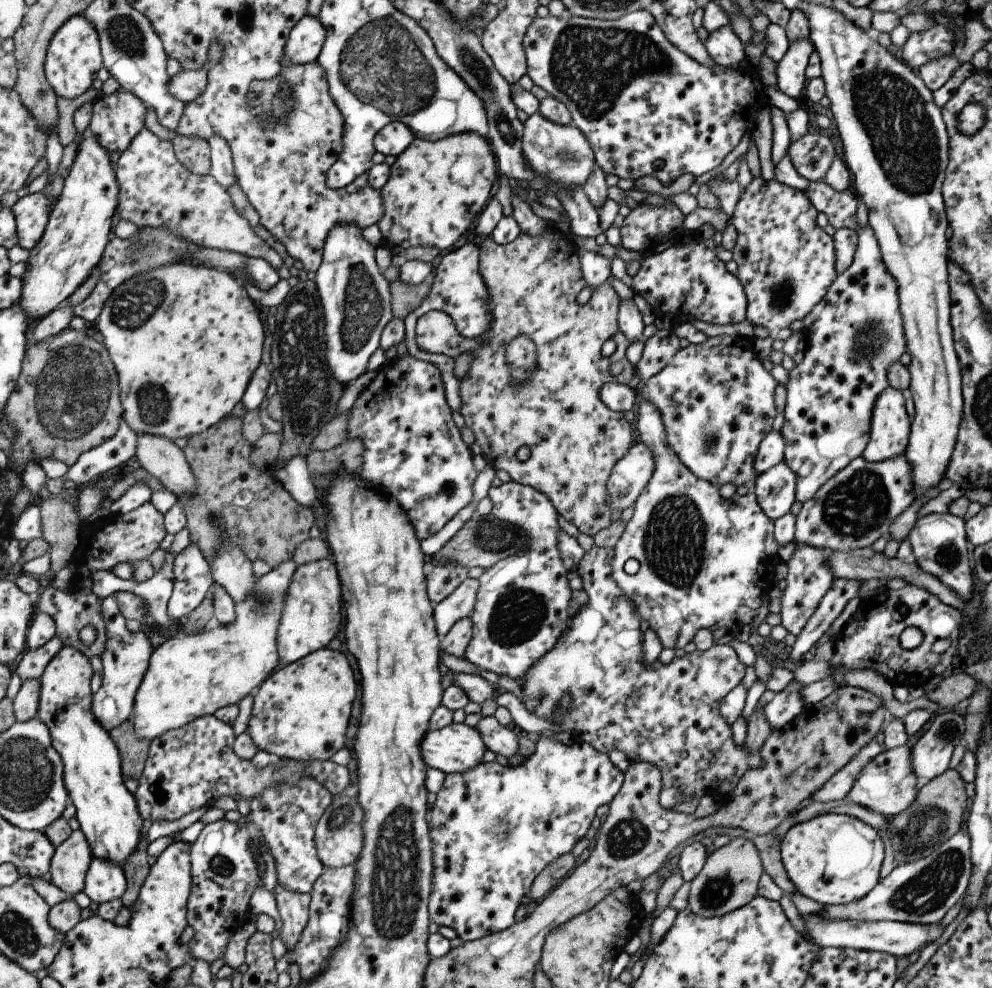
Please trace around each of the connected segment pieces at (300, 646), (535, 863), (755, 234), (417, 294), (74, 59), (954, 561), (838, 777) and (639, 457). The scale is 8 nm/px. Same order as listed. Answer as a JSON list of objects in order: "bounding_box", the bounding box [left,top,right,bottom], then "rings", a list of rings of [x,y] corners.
[{"bounding_box":[278,558,342,667],"rings":[[[332,558],[300,565],[288,589],[278,627],[278,656],[280,667],[292,664],[311,652],[323,649],[338,634],[342,624],[342,594],[340,578]]]},{"bounding_box":[428,736,624,941],"rings":[[[540,736],[535,744],[534,753],[525,758],[518,766],[510,764],[502,766],[496,761],[480,763],[474,768],[460,774],[448,774],[442,782],[442,788],[436,794],[436,801],[428,812],[430,838],[432,839],[432,860],[434,863],[434,876],[432,877],[432,892],[429,896],[429,919],[438,926],[450,926],[457,932],[457,936],[464,941],[474,941],[482,937],[502,932],[516,922],[514,913],[518,910],[522,898],[529,894],[530,887],[536,876],[540,874],[554,860],[564,854],[570,854],[572,848],[586,836],[592,820],[596,816],[598,806],[609,804],[620,790],[624,780],[624,773],[618,769],[608,757],[607,753],[600,753],[592,746],[575,740],[566,746],[556,740],[556,736]]]},{"bounding_box":[731,177,836,331],"rings":[[[754,177],[740,192],[734,216],[731,218],[731,225],[737,232],[733,260],[738,265],[737,277],[743,284],[748,300],[746,319],[753,326],[762,326],[769,331],[789,328],[794,320],[803,320],[824,298],[828,287],[836,280],[834,239],[816,223],[818,213],[811,200],[808,200],[806,192],[790,188],[776,179]]]},{"bounding_box":[391,279,431,319],"rings":[[[397,279],[391,284],[391,308],[394,317],[405,319],[410,312],[414,312],[430,294],[431,284],[425,280],[418,286],[403,283]]]},{"bounding_box":[45,13,103,98],"rings":[[[81,13],[68,18],[52,37],[45,56],[46,80],[60,98],[76,98],[91,88],[97,72],[103,67],[100,40],[92,22]]]},{"bounding_box":[908,513,974,604],"rings":[[[951,513],[930,514],[915,520],[914,528],[908,535],[912,544],[911,559],[922,570],[936,576],[942,584],[952,588],[956,596],[967,604],[974,595],[974,582],[972,582],[973,566],[968,557],[968,538],[965,530],[965,521]]]},{"bounding_box":[807,740,885,803],"rings":[[[872,740],[872,742],[870,742],[868,746],[864,746],[844,768],[835,772],[820,790],[816,790],[807,802],[814,800],[828,803],[834,802],[835,800],[846,799],[848,792],[850,792],[852,788],[852,784],[854,784],[854,780],[856,780],[856,776],[860,774],[860,770],[862,770],[865,765],[870,764],[870,762],[885,749],[884,746],[878,744],[878,740]]]},{"bounding_box":[607,442,654,510],"rings":[[[640,442],[628,450],[628,454],[616,462],[608,479],[607,504],[612,510],[624,510],[632,506],[653,475],[654,456],[650,448]]]}]

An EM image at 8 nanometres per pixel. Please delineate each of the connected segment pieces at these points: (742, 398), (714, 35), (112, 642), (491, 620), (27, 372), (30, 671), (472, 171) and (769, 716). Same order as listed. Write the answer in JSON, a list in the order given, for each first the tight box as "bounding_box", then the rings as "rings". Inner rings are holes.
[{"bounding_box":[637,335,778,487],"rings":[[[727,335],[714,336],[712,338],[708,337],[706,341],[694,344],[692,343],[686,348],[678,350],[674,354],[674,358],[670,360],[670,364],[660,370],[656,376],[652,376],[643,384],[641,387],[637,387],[639,393],[639,399],[650,400],[662,414],[662,422],[665,426],[665,431],[667,434],[666,444],[672,448],[672,452],[678,456],[680,462],[684,464],[686,468],[696,478],[701,478],[715,484],[717,487],[721,487],[724,484],[734,484],[734,486],[742,486],[742,484],[752,485],[754,484],[757,476],[756,470],[754,470],[754,458],[756,458],[756,452],[758,452],[759,444],[762,439],[772,431],[772,422],[776,418],[776,406],[774,405],[774,392],[776,392],[776,386],[778,383],[770,374],[770,371],[766,370],[762,365],[762,361],[756,355],[753,350],[753,341],[744,346],[740,344],[740,337],[738,340],[733,340]]]},{"bounding_box":[704,26,746,68],"rings":[[[722,26],[709,34],[704,46],[706,46],[708,54],[712,56],[714,63],[722,68],[736,68],[742,65],[746,58],[744,44],[732,31],[731,26]]]},{"bounding_box":[92,593,155,731],"rings":[[[116,593],[102,599],[102,616],[104,624],[106,624],[108,644],[106,644],[104,654],[100,656],[103,666],[102,685],[98,692],[92,695],[92,712],[94,712],[96,720],[100,722],[100,726],[111,731],[114,727],[120,726],[124,720],[129,720],[136,692],[144,680],[150,656],[152,656],[155,648],[144,632],[132,633],[128,631],[126,619],[118,606]]]},{"bounding_box":[464,481,573,681],"rings":[[[516,481],[491,486],[487,496],[492,502],[492,516],[524,528],[530,540],[526,550],[493,564],[477,578],[480,586],[470,616],[474,624],[473,638],[464,658],[481,670],[518,681],[526,676],[536,660],[555,647],[567,630],[573,590],[570,590],[568,570],[558,550],[559,512],[548,497]]]},{"bounding_box":[3,328,123,475],"rings":[[[65,328],[56,336],[28,343],[16,388],[8,398],[3,413],[6,413],[12,429],[18,430],[7,459],[8,469],[19,475],[30,460],[39,462],[42,458],[58,458],[71,467],[80,454],[110,440],[120,428],[123,408],[118,374],[102,340],[88,331]]]},{"bounding_box":[13,635,63,681],"rings":[[[54,635],[44,646],[36,650],[26,650],[20,660],[13,665],[13,670],[26,681],[39,679],[50,661],[62,650],[63,642]]]},{"bounding_box":[378,132,499,252],"rings":[[[462,132],[437,141],[415,137],[390,165],[390,178],[380,189],[384,216],[378,222],[382,233],[379,246],[396,244],[396,252],[414,246],[448,250],[474,226],[494,194],[499,174],[488,139],[478,132]]]},{"bounding_box":[764,680,806,729],"rings":[[[792,680],[782,692],[776,693],[770,703],[764,707],[764,716],[772,729],[779,729],[802,714],[802,710],[806,708],[802,702],[802,688],[804,685],[800,684],[798,680]]]}]

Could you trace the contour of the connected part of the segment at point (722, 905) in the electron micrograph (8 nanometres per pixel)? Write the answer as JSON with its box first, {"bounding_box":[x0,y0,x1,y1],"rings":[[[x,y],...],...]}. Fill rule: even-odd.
{"bounding_box":[688,838,764,917],"rings":[[[734,838],[725,846],[708,855],[706,864],[691,880],[688,894],[688,910],[704,917],[719,917],[748,904],[758,892],[758,881],[764,873],[763,864],[752,840]]]}

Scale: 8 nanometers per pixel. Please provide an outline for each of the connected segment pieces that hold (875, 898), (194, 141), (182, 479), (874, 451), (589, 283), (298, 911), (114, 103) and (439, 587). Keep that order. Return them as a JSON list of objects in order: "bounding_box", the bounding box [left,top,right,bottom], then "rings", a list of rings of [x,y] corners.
[{"bounding_box":[818,829,971,924],"rings":[[[960,829],[944,844],[939,844],[930,856],[893,868],[864,898],[848,904],[826,906],[818,916],[830,920],[852,920],[854,924],[872,921],[934,924],[944,918],[946,912],[964,896],[971,870],[971,840],[969,834]]]},{"bounding_box":[171,135,211,175],"rings":[[[176,135],[171,141],[176,158],[192,174],[208,175],[211,168],[211,148],[204,138]]]},{"bounding_box":[135,434,196,498],"rings":[[[138,434],[135,456],[144,470],[160,480],[177,498],[188,498],[192,490],[196,490],[196,481],[184,451],[174,441]]]},{"bounding_box":[862,385,912,462],"rings":[[[890,385],[876,398],[870,440],[862,454],[867,461],[882,462],[904,454],[912,426],[905,404],[906,394]]]},{"bounding_box":[579,248,612,303],"rings":[[[584,248],[579,249],[581,271],[586,280],[586,288],[581,290],[579,301],[587,303],[592,296],[592,290],[603,282],[609,281],[611,275],[612,259],[604,258],[602,254],[588,252]]]},{"bounding_box":[273,881,312,954],"rings":[[[280,881],[273,890],[276,894],[276,904],[283,926],[280,930],[279,939],[286,944],[286,954],[294,950],[298,944],[308,919],[310,918],[309,906],[312,900],[311,894],[296,894],[292,889],[284,888]]]},{"bounding_box":[88,90,147,152],"rings":[[[119,90],[114,94],[102,94],[92,104],[92,118],[88,126],[88,135],[96,136],[100,146],[106,152],[124,152],[138,132],[145,127],[147,106],[137,96],[126,90]]]},{"bounding_box":[425,559,468,606],"rings":[[[427,559],[425,562],[426,586],[432,606],[448,598],[468,578],[468,570],[460,564],[436,564],[434,560]]]}]

